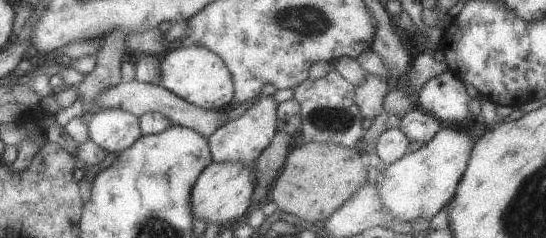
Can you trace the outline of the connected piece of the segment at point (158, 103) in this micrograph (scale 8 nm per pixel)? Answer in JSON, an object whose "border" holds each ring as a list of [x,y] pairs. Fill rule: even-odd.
{"border":[[[137,79],[123,83],[101,92],[94,102],[96,112],[103,108],[121,108],[131,112],[138,118],[147,112],[159,112],[168,117],[173,124],[179,124],[186,128],[191,128],[208,138],[216,129],[223,127],[228,121],[229,108],[224,110],[203,109],[202,107],[193,105],[183,98],[176,96],[167,88],[161,87],[161,84],[155,85],[147,82],[139,82]]]}

